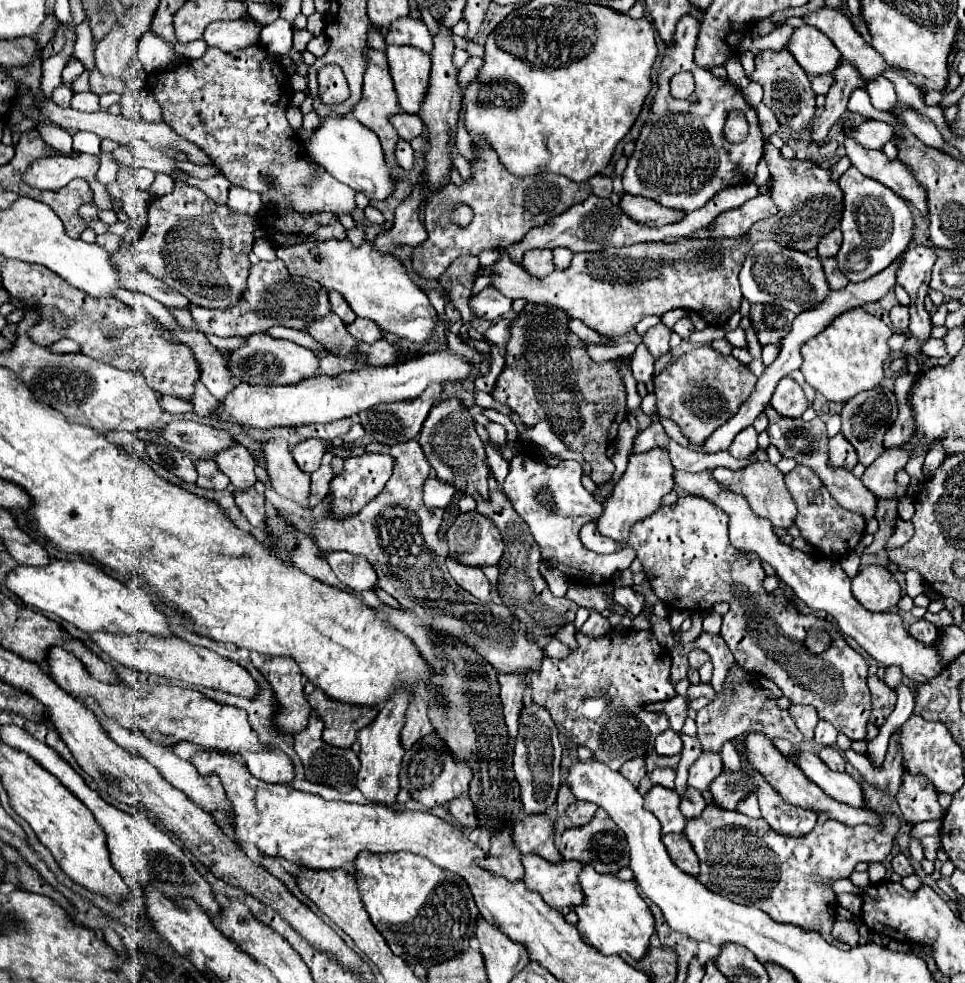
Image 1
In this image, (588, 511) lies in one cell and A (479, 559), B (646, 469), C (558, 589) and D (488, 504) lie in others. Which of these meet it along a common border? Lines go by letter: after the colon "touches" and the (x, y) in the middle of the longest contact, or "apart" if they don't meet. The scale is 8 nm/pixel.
A: apart
B: touches (603, 510)
C: touches (557, 570)
D: touches (524, 522)

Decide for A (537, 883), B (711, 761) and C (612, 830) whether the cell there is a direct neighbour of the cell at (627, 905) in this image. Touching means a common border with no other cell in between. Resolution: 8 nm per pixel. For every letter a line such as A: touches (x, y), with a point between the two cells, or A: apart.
A: touches (580, 887)
B: apart
C: touches (596, 870)

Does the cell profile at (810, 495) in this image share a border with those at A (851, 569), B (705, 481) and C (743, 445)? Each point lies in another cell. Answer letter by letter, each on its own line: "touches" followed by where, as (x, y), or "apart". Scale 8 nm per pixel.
A: touches (846, 556)
B: touches (825, 559)
C: apart

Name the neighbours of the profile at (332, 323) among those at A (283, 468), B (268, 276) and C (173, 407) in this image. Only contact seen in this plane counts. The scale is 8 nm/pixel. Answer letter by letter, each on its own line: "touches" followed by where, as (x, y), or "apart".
A: apart
B: touches (315, 318)
C: apart

